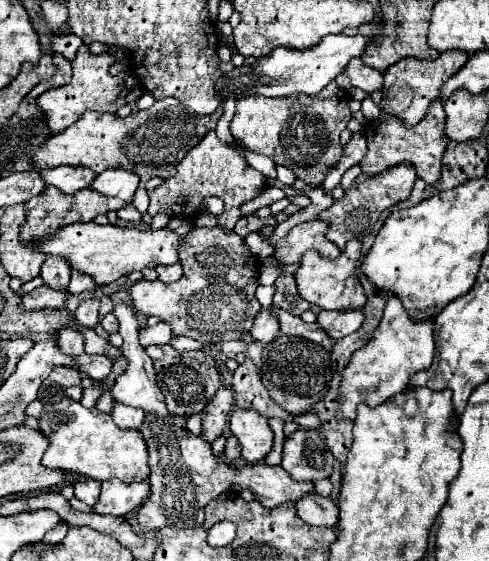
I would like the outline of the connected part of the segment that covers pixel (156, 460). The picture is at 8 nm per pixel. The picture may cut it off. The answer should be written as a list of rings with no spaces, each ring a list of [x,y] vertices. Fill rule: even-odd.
[[[145,413],[145,423],[141,425],[141,435],[147,441],[149,449],[149,465],[151,465],[151,495],[149,499],[139,507],[137,521],[143,529],[161,529],[165,525],[173,527],[193,527],[193,525],[203,525],[203,507],[221,495],[223,491],[229,491],[231,487],[241,487],[249,489],[255,499],[267,507],[279,507],[285,501],[297,501],[299,497],[307,495],[313,491],[313,483],[309,481],[293,481],[291,475],[281,467],[281,465],[265,465],[265,463],[247,463],[243,467],[229,467],[221,461],[211,451],[211,445],[201,439],[201,435],[195,435],[191,431],[181,431],[171,419],[161,419],[157,415],[147,415]]]

